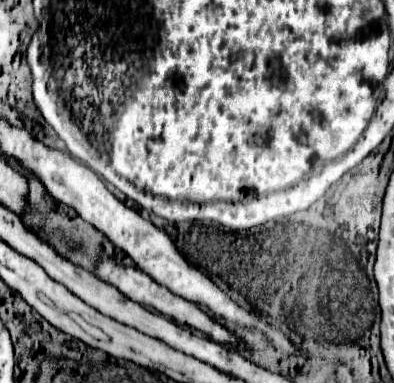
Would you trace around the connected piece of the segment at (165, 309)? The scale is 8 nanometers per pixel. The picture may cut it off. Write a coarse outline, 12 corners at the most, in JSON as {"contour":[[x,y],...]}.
{"contour":[[100,260],[96,274],[216,344],[246,346],[198,304],[172,294],[138,268]]}

